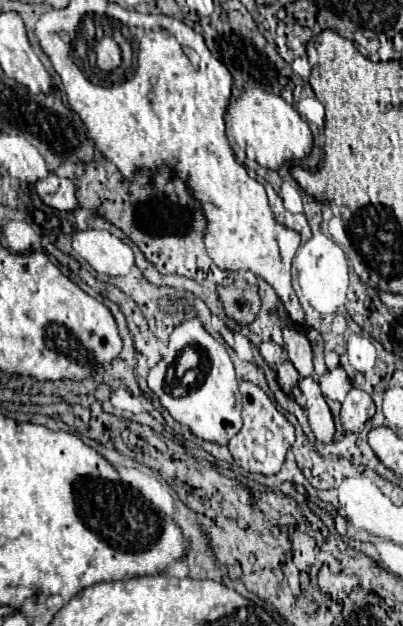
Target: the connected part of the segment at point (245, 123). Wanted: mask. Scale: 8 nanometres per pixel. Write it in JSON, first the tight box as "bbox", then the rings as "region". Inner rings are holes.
{"bbox":[225,88,313,170],"region":[[[245,88],[231,98],[231,104],[227,108],[225,116],[229,134],[237,142],[245,142],[251,146],[257,154],[257,162],[263,168],[279,170],[283,164],[293,164],[311,154],[313,148],[313,136],[307,126],[307,122],[299,116],[299,112],[287,104],[281,96],[267,94],[259,88]]]}

